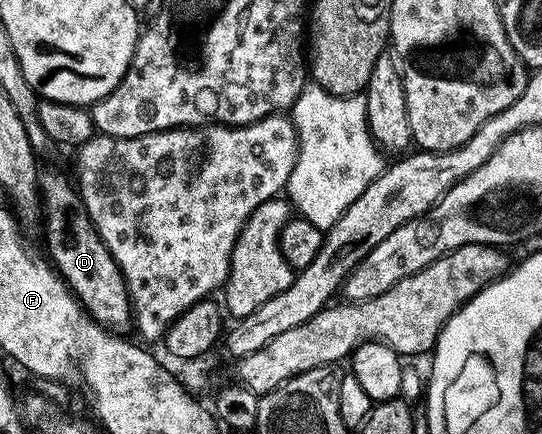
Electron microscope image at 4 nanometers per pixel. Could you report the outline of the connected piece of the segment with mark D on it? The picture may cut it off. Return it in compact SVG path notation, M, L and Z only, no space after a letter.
M45 167L40 173L40 198L44 244L48 247L46 256L52 267L96 323L113 334L127 333L127 328L134 324L128 287L110 250L106 250L98 230L90 222L75 183L58 169Z

